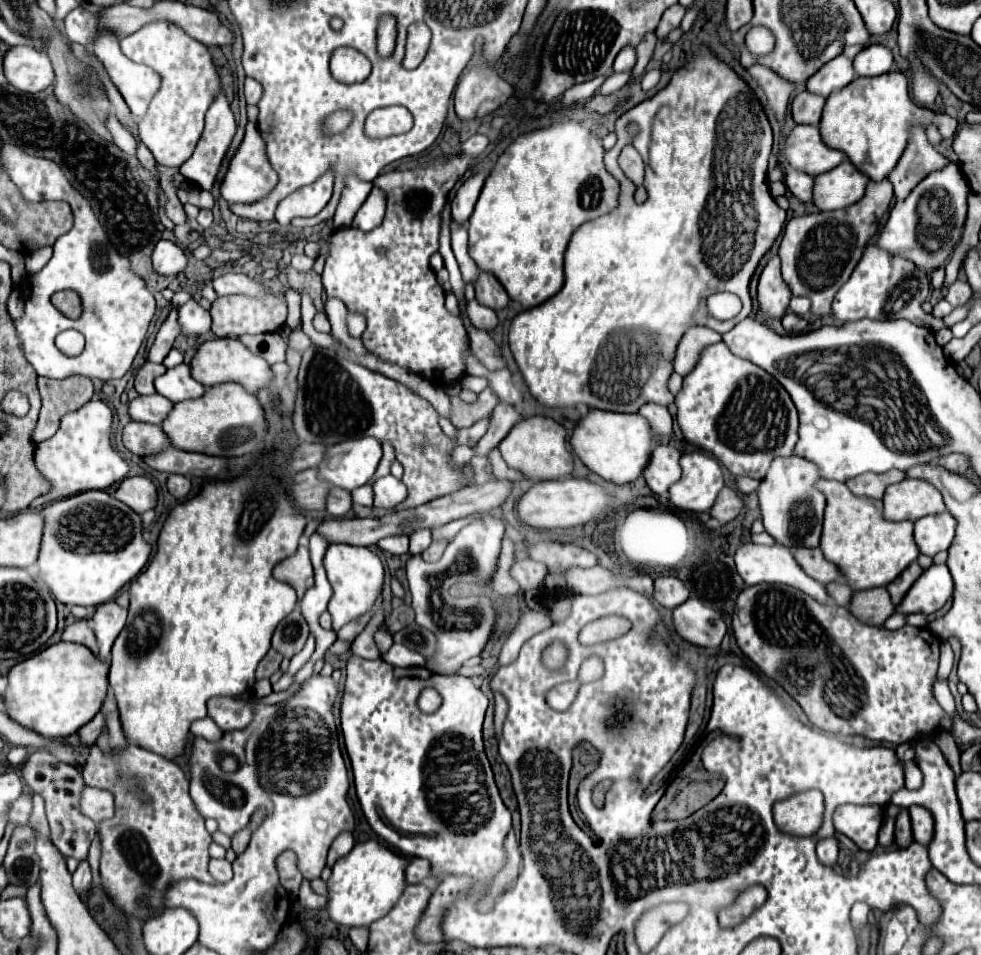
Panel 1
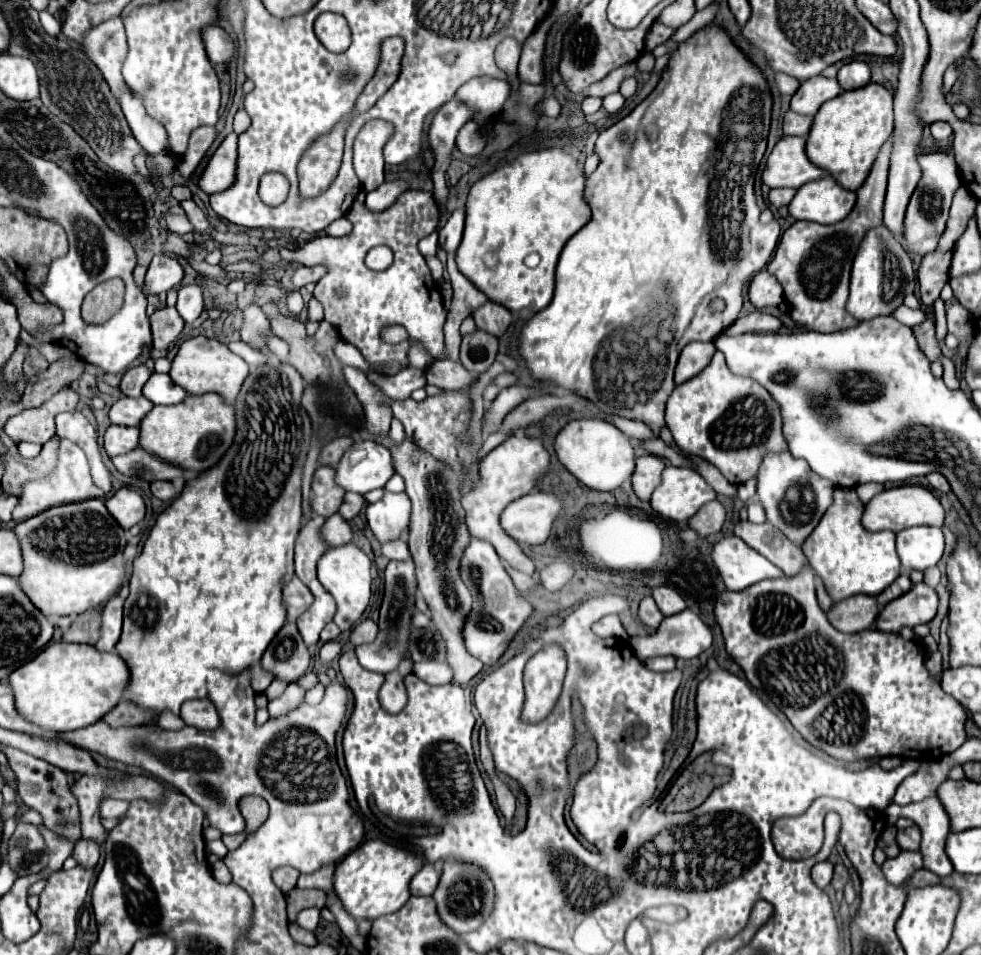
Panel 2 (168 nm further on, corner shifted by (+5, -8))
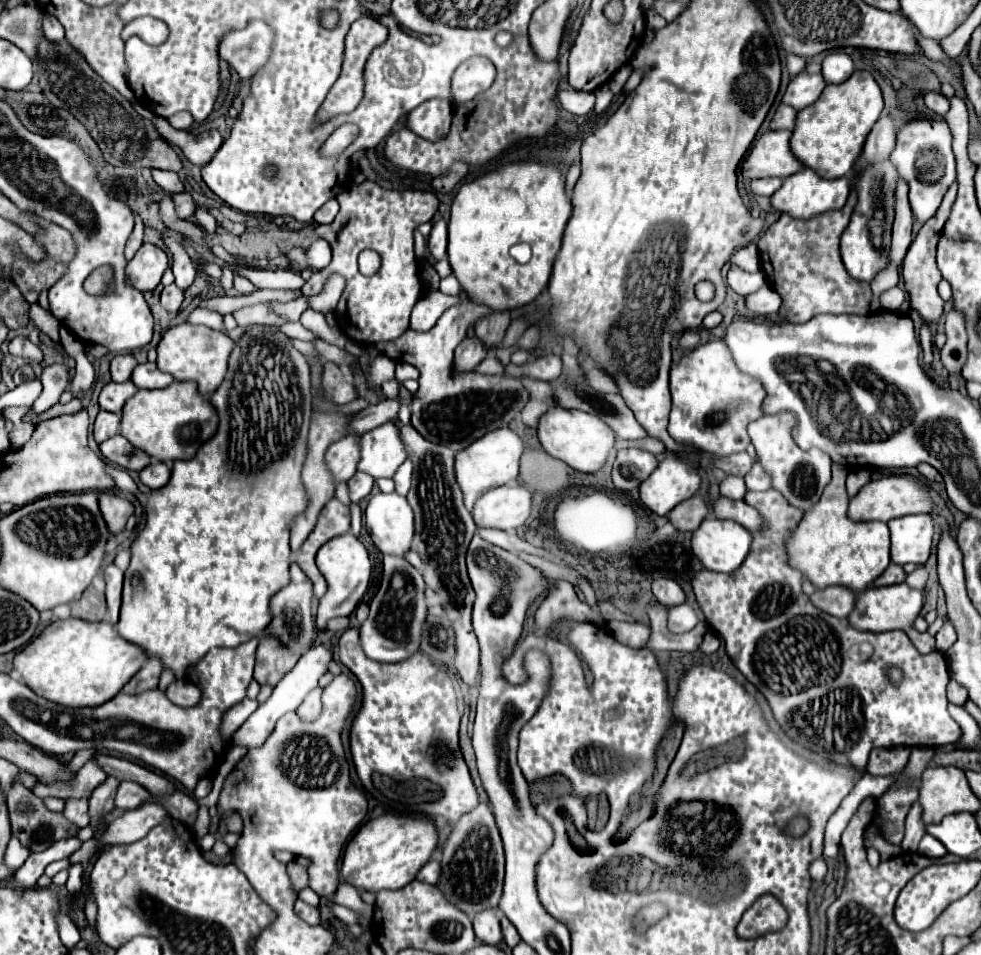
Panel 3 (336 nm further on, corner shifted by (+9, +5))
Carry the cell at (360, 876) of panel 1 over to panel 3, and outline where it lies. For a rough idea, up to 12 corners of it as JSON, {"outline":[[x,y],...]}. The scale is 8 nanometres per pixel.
{"outline":[[380,815],[346,845],[356,889],[402,889],[438,847],[428,817]]}

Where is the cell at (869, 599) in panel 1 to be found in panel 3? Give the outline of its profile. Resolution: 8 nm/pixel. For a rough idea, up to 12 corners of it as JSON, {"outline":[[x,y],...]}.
{"outline":[[846,587],[814,591],[810,601],[824,613],[848,617],[856,595]]}

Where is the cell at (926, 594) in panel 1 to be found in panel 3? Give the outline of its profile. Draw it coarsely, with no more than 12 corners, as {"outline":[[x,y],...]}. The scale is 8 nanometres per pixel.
{"outline":[[906,583],[856,595],[848,621],[862,631],[906,631],[920,653],[935,637],[914,619],[922,591]]}

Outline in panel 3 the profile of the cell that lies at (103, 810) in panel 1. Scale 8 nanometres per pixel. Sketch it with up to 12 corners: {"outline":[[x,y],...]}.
{"outline":[[122,781],[116,807],[136,809],[146,803],[146,789],[134,781]]}

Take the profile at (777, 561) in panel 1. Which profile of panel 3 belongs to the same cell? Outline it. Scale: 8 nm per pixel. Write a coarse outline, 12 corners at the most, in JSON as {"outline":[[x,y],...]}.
{"outline":[[710,517],[692,533],[692,553],[710,571],[732,573],[752,533]]}

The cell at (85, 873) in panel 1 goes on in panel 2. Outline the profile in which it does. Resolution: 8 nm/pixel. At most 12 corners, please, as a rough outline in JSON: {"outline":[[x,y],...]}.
{"outline":[[80,840],[72,856],[78,866],[94,868],[100,858],[100,846]]}

